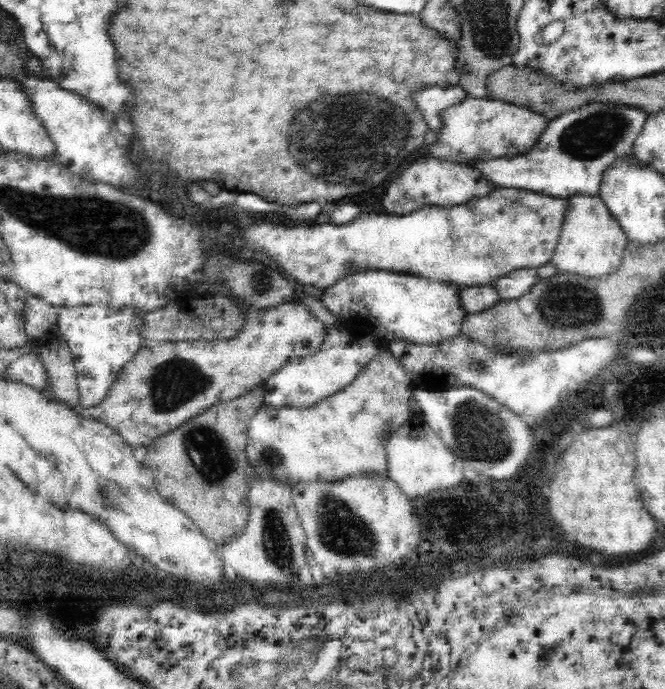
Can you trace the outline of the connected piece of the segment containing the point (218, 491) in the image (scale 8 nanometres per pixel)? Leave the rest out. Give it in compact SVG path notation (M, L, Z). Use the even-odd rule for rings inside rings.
M260 384L232 400L218 401L146 446L148 452L142 463L154 476L159 496L172 502L188 517L192 516L192 523L204 533L204 536L208 536L211 542L216 540L212 542L213 546L216 544L222 547L228 539L240 535L245 528L248 506L244 500L250 484L250 477L246 474L246 467L249 464L245 455L247 428L249 420L263 404L264 390L265 384Z

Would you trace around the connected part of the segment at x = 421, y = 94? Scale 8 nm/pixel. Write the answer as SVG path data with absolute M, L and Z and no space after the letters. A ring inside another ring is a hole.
M428 85L414 94L414 102L420 110L421 118L428 125L426 144L432 143L443 128L440 114L450 106L460 104L469 96L460 85Z

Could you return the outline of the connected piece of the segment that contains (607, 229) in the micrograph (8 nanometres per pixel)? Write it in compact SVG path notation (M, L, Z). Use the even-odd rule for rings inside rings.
M578 193L567 199L560 238L557 240L551 263L564 273L576 273L584 278L603 277L620 266L627 242L626 233L612 217L610 209L604 205L599 195Z

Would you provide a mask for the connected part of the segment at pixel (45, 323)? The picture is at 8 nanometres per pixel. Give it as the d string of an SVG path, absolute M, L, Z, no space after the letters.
M28 294L24 299L25 333L33 338L41 338L50 332L57 322L58 310L49 302Z

